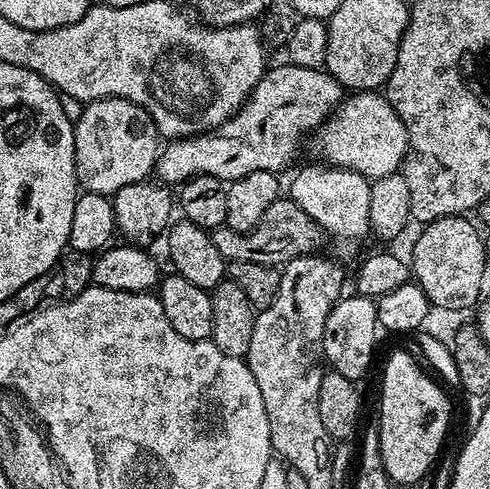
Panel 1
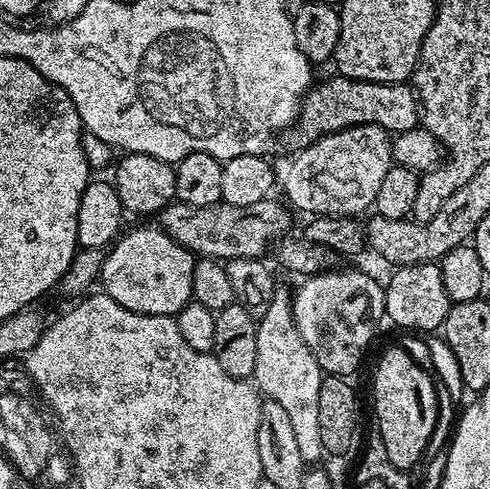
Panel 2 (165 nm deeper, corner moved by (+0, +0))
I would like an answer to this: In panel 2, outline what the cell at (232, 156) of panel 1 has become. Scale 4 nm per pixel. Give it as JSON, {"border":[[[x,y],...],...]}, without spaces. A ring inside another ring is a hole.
{"border":[[[332,74],[329,80],[313,83],[300,101],[300,110],[296,113],[296,122],[290,129],[292,140],[297,149],[328,136],[331,132],[341,132],[363,124],[378,124],[388,133],[405,132],[421,123],[420,99],[416,97],[415,87],[411,83],[383,84],[352,80],[348,76]]]}

